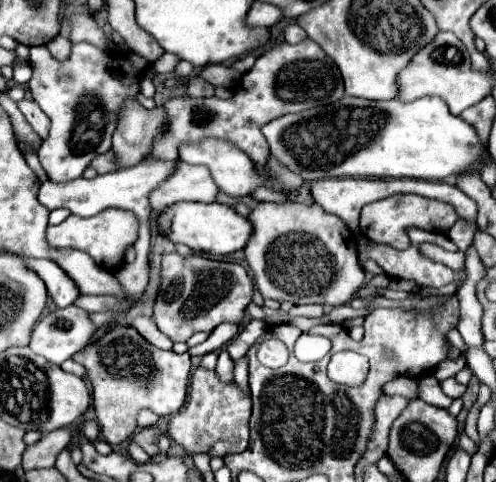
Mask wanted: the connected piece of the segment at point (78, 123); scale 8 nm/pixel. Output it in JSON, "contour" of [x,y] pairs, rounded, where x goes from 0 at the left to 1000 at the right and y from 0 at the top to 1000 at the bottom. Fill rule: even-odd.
{"contour":[[[145,91],[145,112],[133,129],[117,129],[93,108],[93,95],[60,100],[69,141],[56,183],[65,203],[105,249],[101,282],[85,295],[77,328],[105,378],[141,378],[165,365],[190,324],[218,315],[238,249],[246,207],[274,199],[282,187],[282,149],[254,120],[222,120],[185,91]],[[234,137],[234,154],[226,149]]]}

